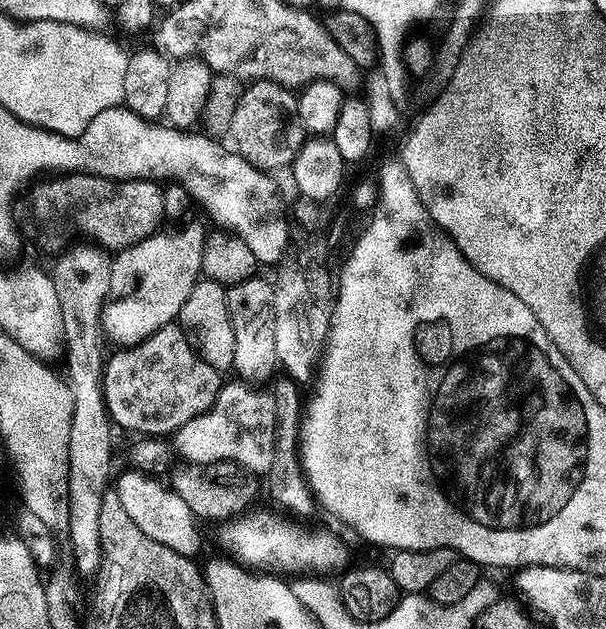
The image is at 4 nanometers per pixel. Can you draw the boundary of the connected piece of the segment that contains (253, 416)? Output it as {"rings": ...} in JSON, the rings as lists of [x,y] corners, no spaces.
{"rings":[[[232,381],[226,382],[213,408],[192,418],[171,437],[174,454],[193,464],[237,463],[250,474],[265,475],[274,457],[275,401],[270,392]]]}

